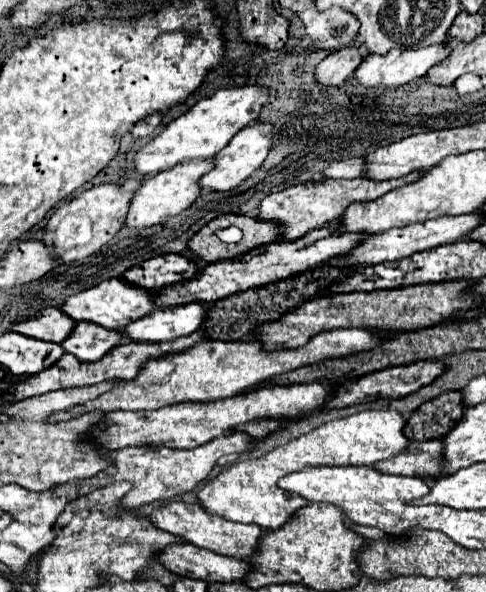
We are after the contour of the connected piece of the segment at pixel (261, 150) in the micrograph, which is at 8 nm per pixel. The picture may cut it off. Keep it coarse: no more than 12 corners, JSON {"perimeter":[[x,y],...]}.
{"perimeter":[[245,126],[213,158],[203,190],[237,188],[263,164],[273,126]]}

